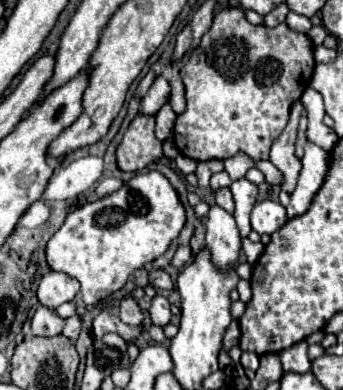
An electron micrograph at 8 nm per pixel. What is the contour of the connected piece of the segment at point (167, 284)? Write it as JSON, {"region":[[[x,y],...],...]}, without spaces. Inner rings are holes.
{"region":[[[154,270],[154,272],[150,274],[150,282],[152,282],[152,286],[162,288],[162,290],[172,290],[172,288],[174,288],[170,276],[168,276],[164,270]]]}

